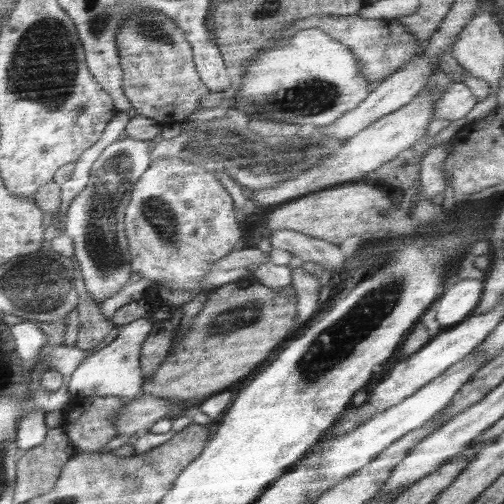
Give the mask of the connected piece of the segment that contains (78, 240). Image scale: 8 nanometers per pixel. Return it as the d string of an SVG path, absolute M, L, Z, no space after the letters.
M126 138L106 146L92 165L87 186L74 198L64 217L64 233L72 240L90 298L102 304L130 280L132 267L128 236L125 234L125 210L134 184L151 164L148 141Z

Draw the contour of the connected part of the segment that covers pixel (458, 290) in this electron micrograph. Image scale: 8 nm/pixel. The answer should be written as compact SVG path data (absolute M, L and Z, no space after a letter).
M466 278L452 284L436 303L436 320L443 329L465 321L481 302L485 281Z

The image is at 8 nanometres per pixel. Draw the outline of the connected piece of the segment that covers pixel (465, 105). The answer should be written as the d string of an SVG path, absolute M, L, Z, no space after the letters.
M463 82L449 84L445 88L444 96L437 101L434 120L455 121L468 116L477 103L476 97L470 90L471 88Z

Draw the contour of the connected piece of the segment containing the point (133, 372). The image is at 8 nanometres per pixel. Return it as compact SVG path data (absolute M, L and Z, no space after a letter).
M149 317L117 325L118 335L116 338L113 338L110 344L108 343L99 351L86 356L74 369L74 372L69 375L69 380L63 391L68 392L71 397L82 393L88 396L116 395L132 399L143 394L144 379L140 371L140 350L142 350L142 344L144 344L153 325L154 322Z

